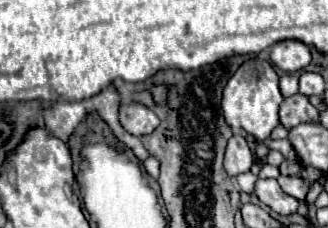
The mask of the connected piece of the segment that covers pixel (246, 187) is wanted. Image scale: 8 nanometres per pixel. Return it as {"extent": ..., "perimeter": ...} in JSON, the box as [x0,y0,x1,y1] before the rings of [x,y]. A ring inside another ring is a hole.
{"extent":[238,172,258,196],"perimeter":[[[244,172],[244,174],[238,174],[238,184],[240,184],[240,190],[254,196],[254,186],[258,182],[258,176],[254,172]]]}

